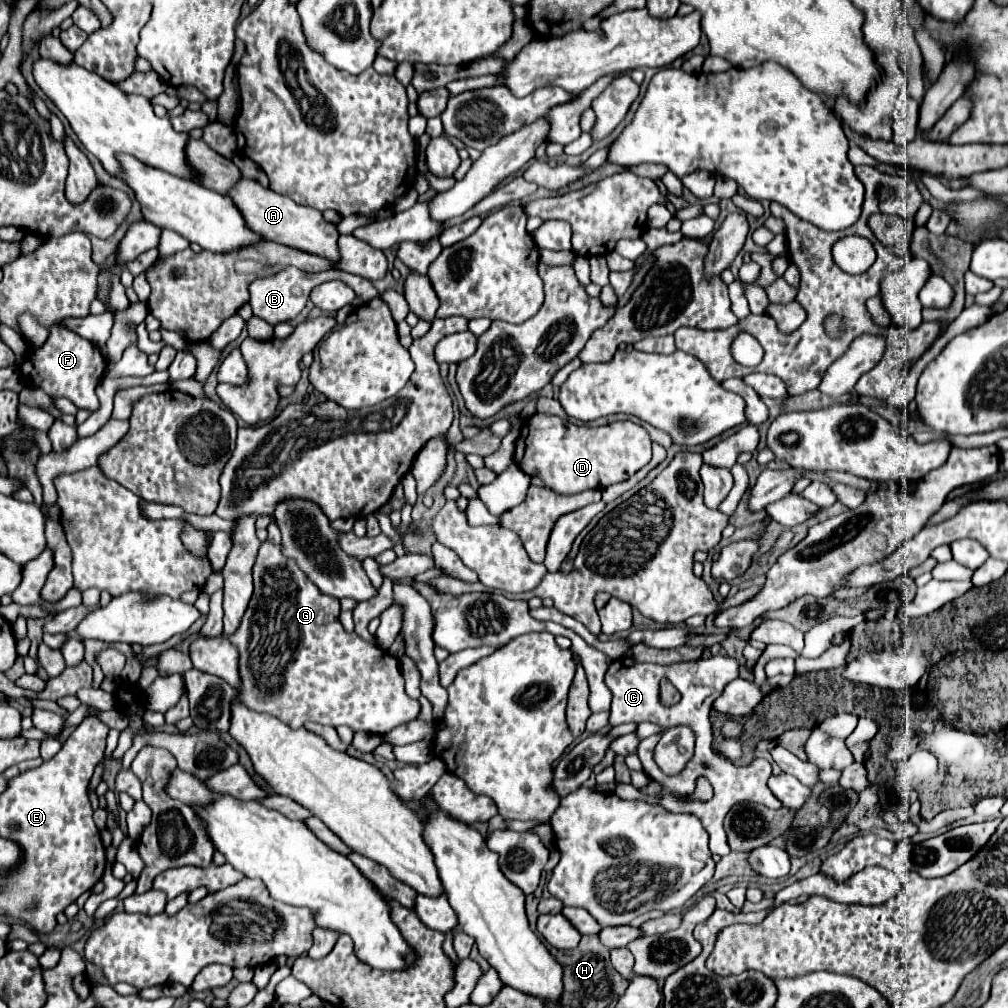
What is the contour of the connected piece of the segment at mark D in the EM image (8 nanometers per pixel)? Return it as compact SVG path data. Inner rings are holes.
M531 415L515 441L515 463L527 475L537 475L561 495L585 489L605 489L635 475L651 461L651 439L641 425L617 421L605 427L577 427L553 415Z

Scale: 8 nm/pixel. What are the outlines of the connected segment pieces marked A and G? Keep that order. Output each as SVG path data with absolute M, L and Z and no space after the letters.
M245 177L227 191L227 197L233 199L233 205L245 217L245 225L251 231L255 231L257 235L261 235L263 239L275 241L281 245L289 245L289 247L295 247L301 251L309 251L313 255L323 255L323 257L331 259L333 263L339 261L339 251L337 251L339 233L337 233L335 225L327 223L321 217L321 211L317 211L313 207L301 207L301 205L293 203L293 199L287 199L285 195L275 195L271 189L265 189L257 181L245 179Z
M261 543L253 567L255 591L243 615L241 627L233 635L225 635L241 653L243 691L239 699L253 711L271 713L293 729L303 727L305 721L321 725L347 725L353 731L385 735L399 723L413 721L419 715L419 701L405 693L399 659L361 639L357 633L347 633L339 621L339 599L321 595L317 587L305 577L293 559L281 555L281 547Z

